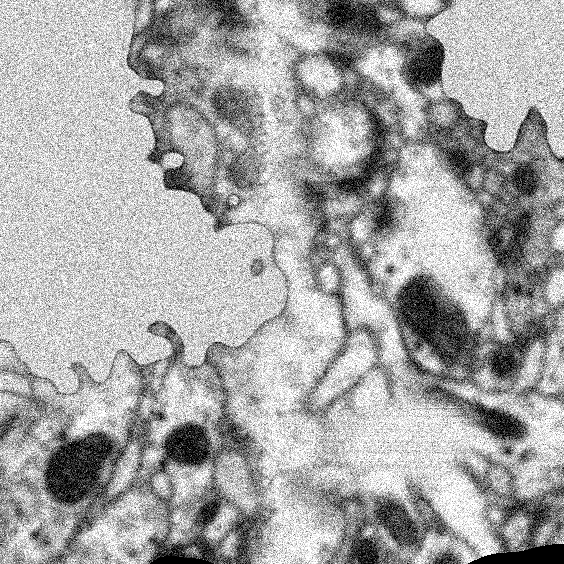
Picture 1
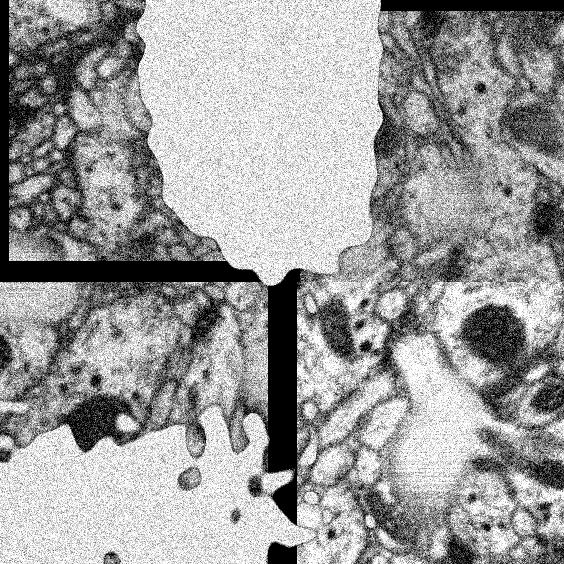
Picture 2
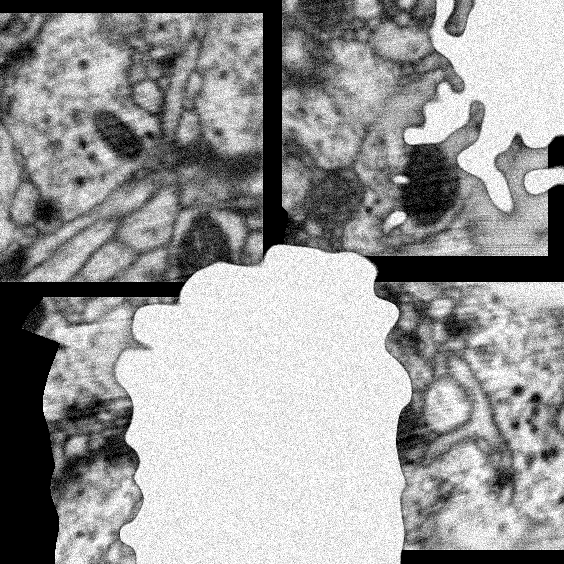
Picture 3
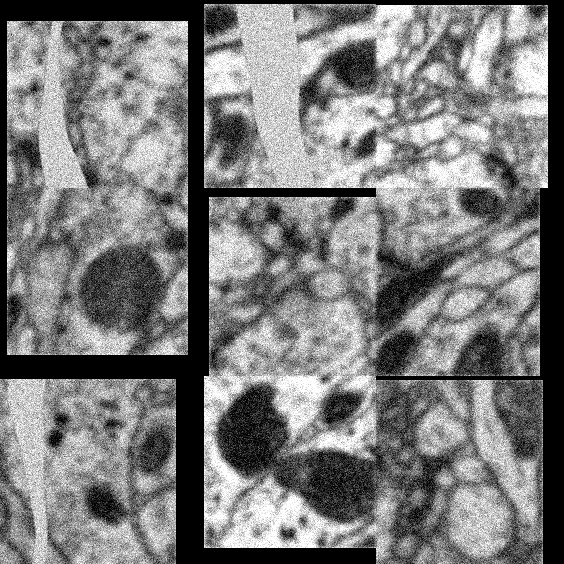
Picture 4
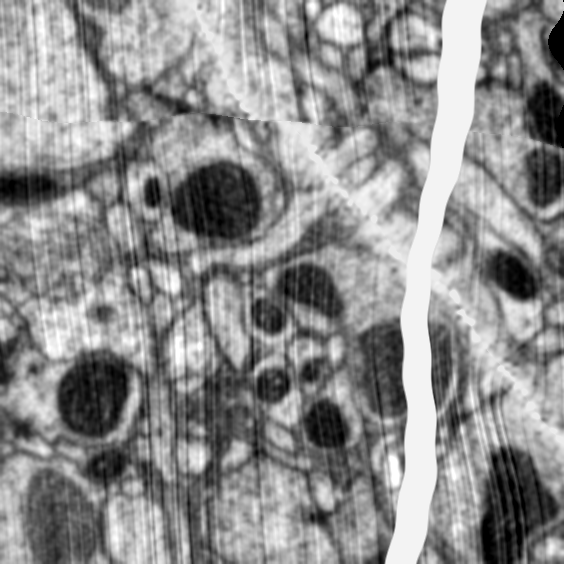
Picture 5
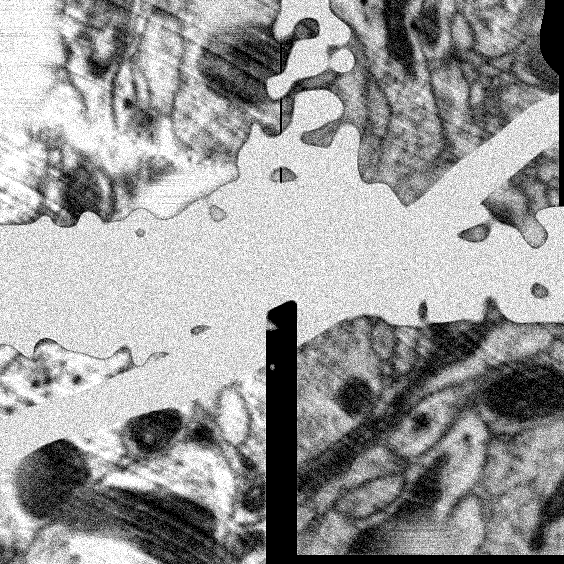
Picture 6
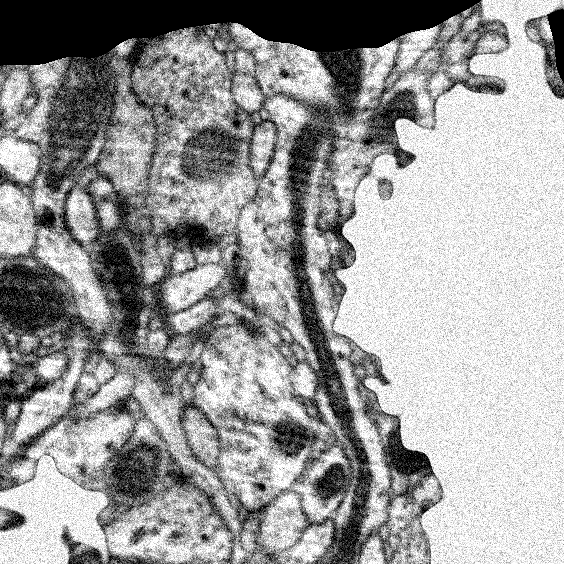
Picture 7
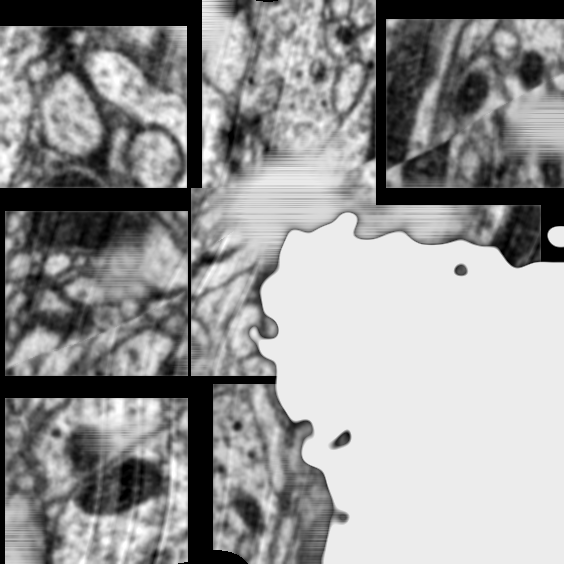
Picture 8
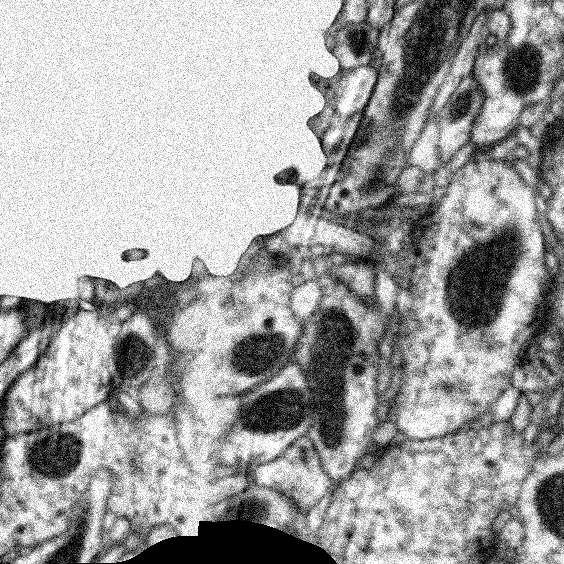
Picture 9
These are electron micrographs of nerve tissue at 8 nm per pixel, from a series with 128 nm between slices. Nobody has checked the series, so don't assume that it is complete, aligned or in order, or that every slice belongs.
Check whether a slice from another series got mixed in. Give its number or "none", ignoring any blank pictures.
5

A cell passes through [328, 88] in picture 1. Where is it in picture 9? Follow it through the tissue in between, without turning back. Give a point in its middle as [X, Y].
[357, 85]

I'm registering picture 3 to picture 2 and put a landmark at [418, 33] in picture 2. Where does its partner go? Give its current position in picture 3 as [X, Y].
[460, 338]

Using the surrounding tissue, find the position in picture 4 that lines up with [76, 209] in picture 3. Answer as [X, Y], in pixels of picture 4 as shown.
[430, 259]

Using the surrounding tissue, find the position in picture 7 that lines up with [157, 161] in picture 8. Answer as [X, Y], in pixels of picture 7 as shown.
[74, 225]

